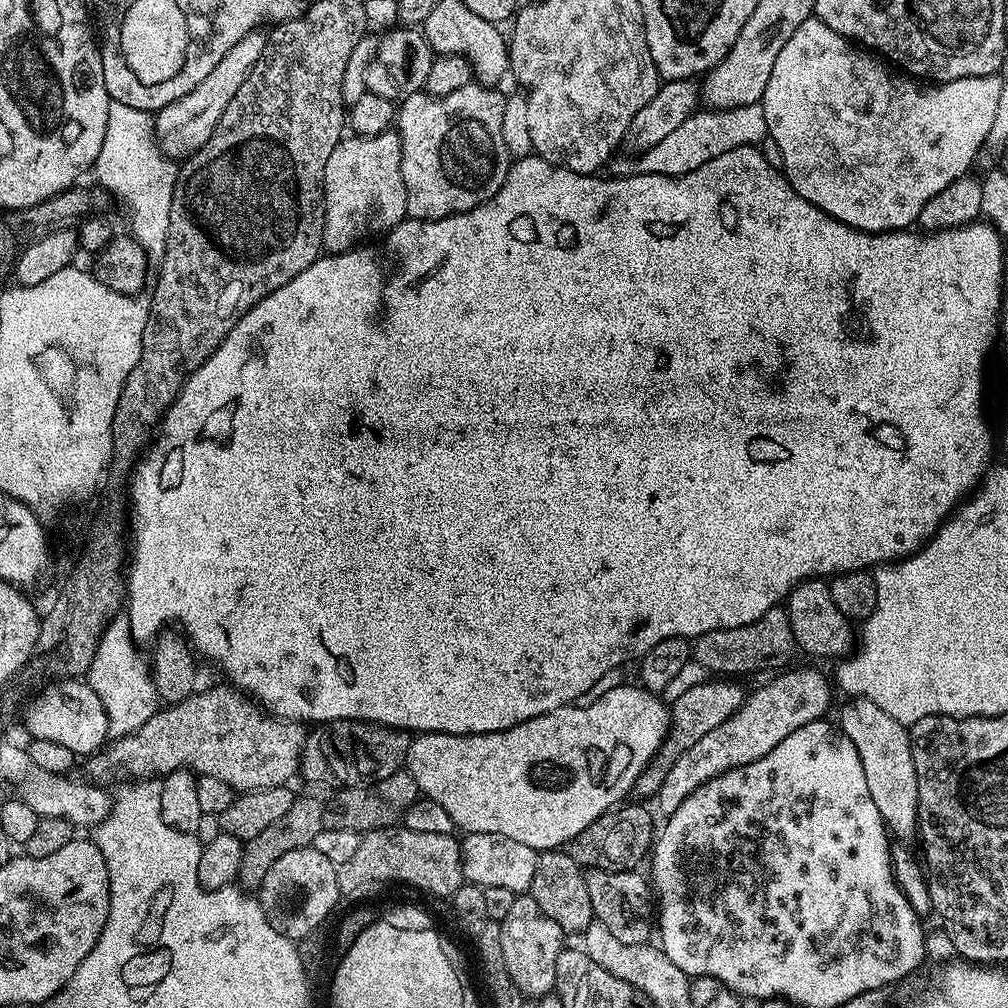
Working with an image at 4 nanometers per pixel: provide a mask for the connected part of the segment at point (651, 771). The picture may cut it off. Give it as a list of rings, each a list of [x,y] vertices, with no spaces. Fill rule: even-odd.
[[[707,678],[700,685],[691,687],[670,704],[672,725],[668,727],[668,737],[664,739],[664,745],[656,753],[651,764],[636,780],[635,795],[655,797],[670,766],[674,766],[678,757],[686,750],[690,750],[690,746],[694,746],[694,742],[698,742],[698,738],[710,734],[710,730],[714,730],[714,726],[720,726],[722,722],[726,722],[726,718],[730,718],[730,714],[734,714],[743,706],[746,688],[736,683],[740,682],[732,678]]]

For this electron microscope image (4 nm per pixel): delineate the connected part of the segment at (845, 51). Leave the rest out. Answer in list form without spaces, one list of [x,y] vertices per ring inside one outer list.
[[[813,15],[806,22],[802,22],[802,26],[798,26],[798,30],[794,30],[790,42],[786,42],[786,46],[782,46],[778,59],[774,61],[774,71],[770,73],[770,82],[766,82],[762,101],[768,127],[767,139],[773,140],[777,150],[780,151],[781,161],[779,160],[779,163],[782,165],[782,171],[790,182],[790,186],[795,192],[802,194],[802,198],[806,198],[806,202],[818,206],[818,210],[830,214],[846,226],[863,232],[899,232],[911,229],[920,219],[922,206],[926,206],[926,202],[930,202],[930,198],[934,198],[934,194],[946,190],[946,186],[950,186],[950,182],[967,176],[973,171],[976,155],[984,147],[986,134],[990,134],[990,126],[994,122],[994,113],[998,107],[998,94],[1002,94],[1002,86],[1005,83],[999,75],[994,75],[946,80],[933,83],[931,85],[933,88],[923,88],[920,85],[923,83],[904,74],[892,76],[891,71],[893,72],[893,69],[883,59],[877,58],[871,51],[857,46],[842,34],[830,30],[830,26],[826,26],[826,22],[822,22]]]

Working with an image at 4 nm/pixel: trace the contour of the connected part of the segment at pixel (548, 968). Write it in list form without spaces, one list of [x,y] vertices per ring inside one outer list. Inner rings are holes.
[[[519,893],[509,913],[499,921],[500,943],[506,970],[524,997],[549,995],[556,987],[558,954],[563,952],[566,934],[552,918],[542,913],[531,893]]]

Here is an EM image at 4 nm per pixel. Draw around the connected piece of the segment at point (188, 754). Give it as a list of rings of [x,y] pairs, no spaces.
[[[221,682],[213,688],[197,690],[182,702],[158,710],[142,726],[127,736],[113,739],[107,745],[108,753],[97,751],[87,757],[88,772],[93,781],[104,782],[107,776],[121,772],[124,778],[160,778],[180,768],[195,770],[200,776],[219,778],[237,793],[253,792],[279,784],[287,785],[288,779],[300,770],[300,755],[304,745],[306,728],[294,720],[281,720],[279,716],[266,714],[264,709],[245,693]]]

